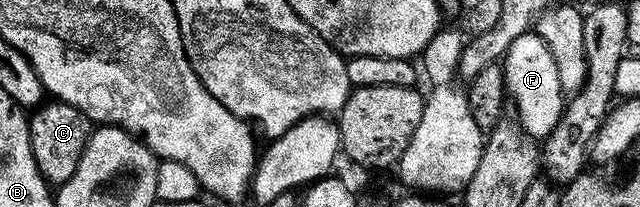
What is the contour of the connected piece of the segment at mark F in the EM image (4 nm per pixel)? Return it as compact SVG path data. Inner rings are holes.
M529 33L512 42L502 60L504 68L504 86L507 98L516 106L514 112L523 131L530 138L543 141L558 125L564 112L566 93L562 89L562 81L558 81L558 65L554 65L554 57L550 57L550 49L542 41L542 37Z

